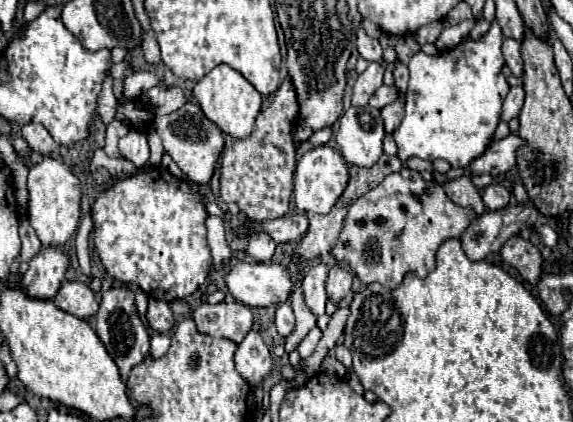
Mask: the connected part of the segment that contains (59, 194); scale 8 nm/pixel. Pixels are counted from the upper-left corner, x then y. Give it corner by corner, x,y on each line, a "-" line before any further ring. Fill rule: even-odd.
44,157
42,163
30,167
28,175
28,221
34,227
42,245
64,245
80,223
80,179
70,165

